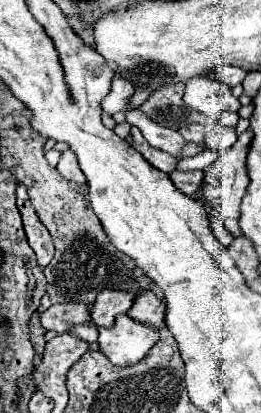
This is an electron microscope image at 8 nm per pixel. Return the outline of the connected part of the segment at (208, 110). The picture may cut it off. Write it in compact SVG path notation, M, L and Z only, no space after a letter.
M195 76L185 84L185 96L183 102L201 112L201 114L217 114L223 110L237 112L241 108L239 100L231 94L231 88L223 82L211 80L207 76Z

